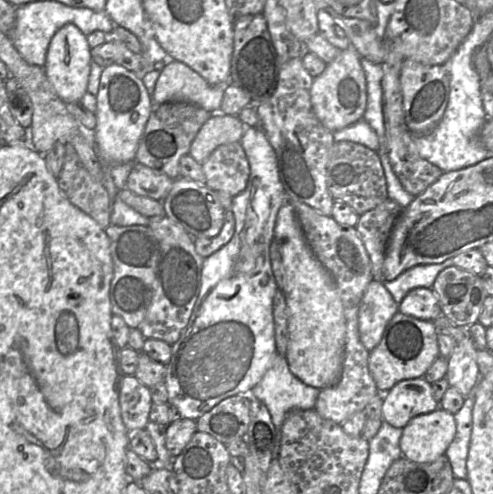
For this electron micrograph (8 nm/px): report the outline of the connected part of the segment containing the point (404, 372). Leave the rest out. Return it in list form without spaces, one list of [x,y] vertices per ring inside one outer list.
[[[398,311],[389,321],[379,344],[370,351],[368,370],[380,393],[387,393],[405,379],[423,377],[439,357],[438,330],[432,321],[420,320]]]

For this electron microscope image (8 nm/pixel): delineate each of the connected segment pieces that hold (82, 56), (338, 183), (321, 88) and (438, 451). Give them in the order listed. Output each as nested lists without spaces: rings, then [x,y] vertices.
[[[74,24],[64,25],[52,37],[43,68],[55,93],[66,104],[80,102],[87,92],[91,60],[91,48],[87,36]]]
[[[334,141],[327,165],[327,188],[334,200],[341,200],[361,216],[388,198],[384,170],[377,151],[351,141]]]
[[[349,47],[341,51],[321,75],[313,78],[310,100],[314,114],[328,130],[341,130],[363,118],[367,104],[366,78],[357,50]]]
[[[440,406],[429,413],[413,417],[404,428],[400,438],[402,455],[410,461],[417,463],[431,463],[445,454],[448,446],[456,434],[456,422],[454,414]]]

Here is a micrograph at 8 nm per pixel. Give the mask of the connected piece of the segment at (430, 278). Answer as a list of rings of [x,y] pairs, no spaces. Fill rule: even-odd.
[[[453,258],[437,264],[416,265],[405,270],[392,281],[385,280],[383,284],[395,302],[400,304],[410,290],[418,287],[431,288],[439,272],[452,265]]]

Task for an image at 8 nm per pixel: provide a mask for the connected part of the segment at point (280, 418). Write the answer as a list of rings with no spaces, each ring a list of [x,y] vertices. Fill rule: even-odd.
[[[276,354],[271,367],[250,391],[268,409],[278,438],[286,414],[294,409],[312,409],[321,389],[308,386],[289,370],[286,356]]]

